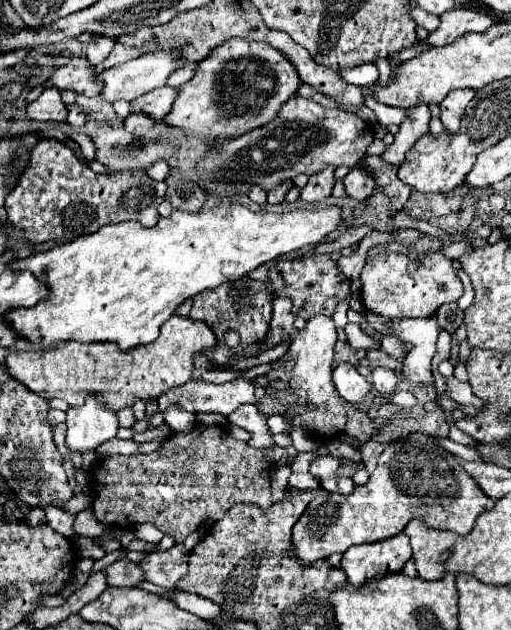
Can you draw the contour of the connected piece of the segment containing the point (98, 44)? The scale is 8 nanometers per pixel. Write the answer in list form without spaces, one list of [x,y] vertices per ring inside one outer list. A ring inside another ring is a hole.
[[[95,37],[95,41],[91,41],[87,45],[87,59],[93,65],[99,65],[103,59],[107,59],[109,51],[113,49],[113,39],[111,37]]]

